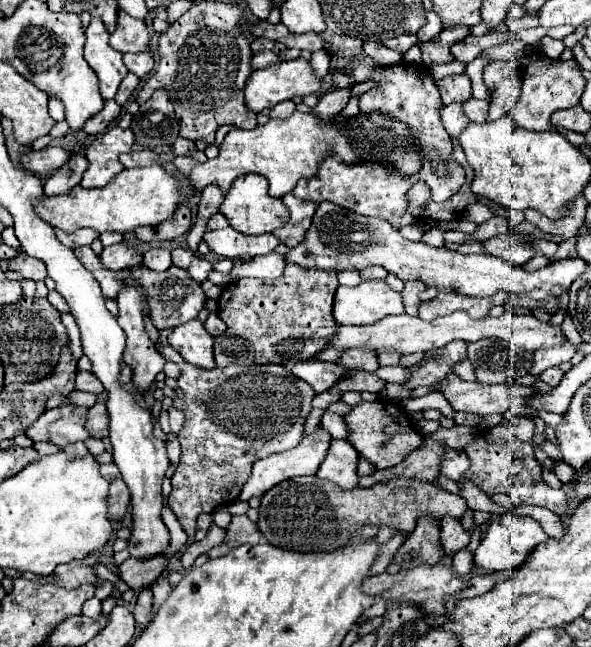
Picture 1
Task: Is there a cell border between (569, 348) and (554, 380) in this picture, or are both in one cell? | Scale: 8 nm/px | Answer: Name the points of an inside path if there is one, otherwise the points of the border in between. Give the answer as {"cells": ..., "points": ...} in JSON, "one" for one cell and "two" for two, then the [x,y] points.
{"cells":"two","points":[[539,375],[542,374],[542,372],[544,372],[544,370],[547,370],[548,368],[559,366]]}

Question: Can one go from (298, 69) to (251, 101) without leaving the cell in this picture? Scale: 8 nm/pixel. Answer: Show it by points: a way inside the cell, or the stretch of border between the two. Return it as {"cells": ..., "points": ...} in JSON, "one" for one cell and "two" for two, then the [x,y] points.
{"cells":"one","points":[[275,84]]}

